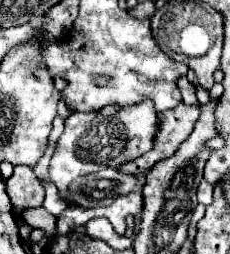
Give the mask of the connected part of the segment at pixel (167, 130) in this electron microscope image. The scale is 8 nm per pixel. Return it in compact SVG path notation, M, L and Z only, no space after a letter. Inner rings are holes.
M180 103L176 109L164 111L162 125L158 125L158 135L154 137L154 147L146 155L130 163L124 163L118 169L122 173L140 175L146 173L150 167L154 167L154 163L174 155L174 151L178 151L178 147L182 145L182 139L188 139L188 135L192 133L198 115L200 105L184 105L184 103Z

